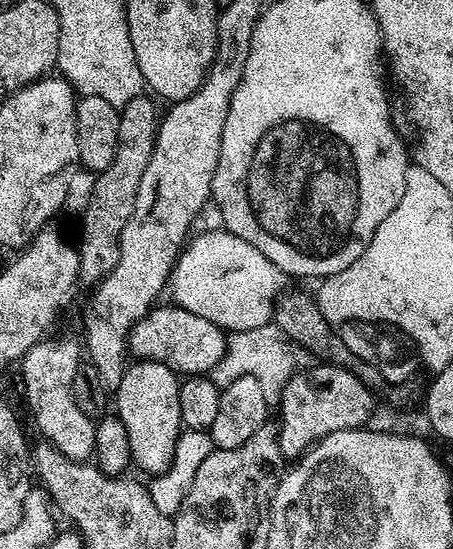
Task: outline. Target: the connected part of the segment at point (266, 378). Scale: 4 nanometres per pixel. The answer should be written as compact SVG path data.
M269 322L254 330L231 333L224 345L222 358L212 367L210 375L213 382L222 390L227 384L234 382L234 378L255 378L266 395L276 398L293 372L297 371L295 351L297 352L297 349L288 339L288 335L277 324Z

